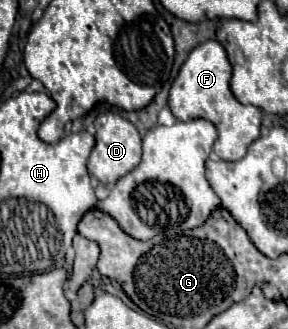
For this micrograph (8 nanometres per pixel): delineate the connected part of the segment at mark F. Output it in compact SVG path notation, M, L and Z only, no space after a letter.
M207 40L199 44L197 48L191 50L189 58L179 70L177 80L171 86L169 92L169 108L177 120L195 120L195 118L205 118L215 124L219 138L217 144L213 146L213 152L227 162L241 160L245 156L249 144L257 140L259 130L261 130L261 120L263 114L255 106L243 106L231 92L229 88L231 80L231 64L227 58L225 48L217 40Z

